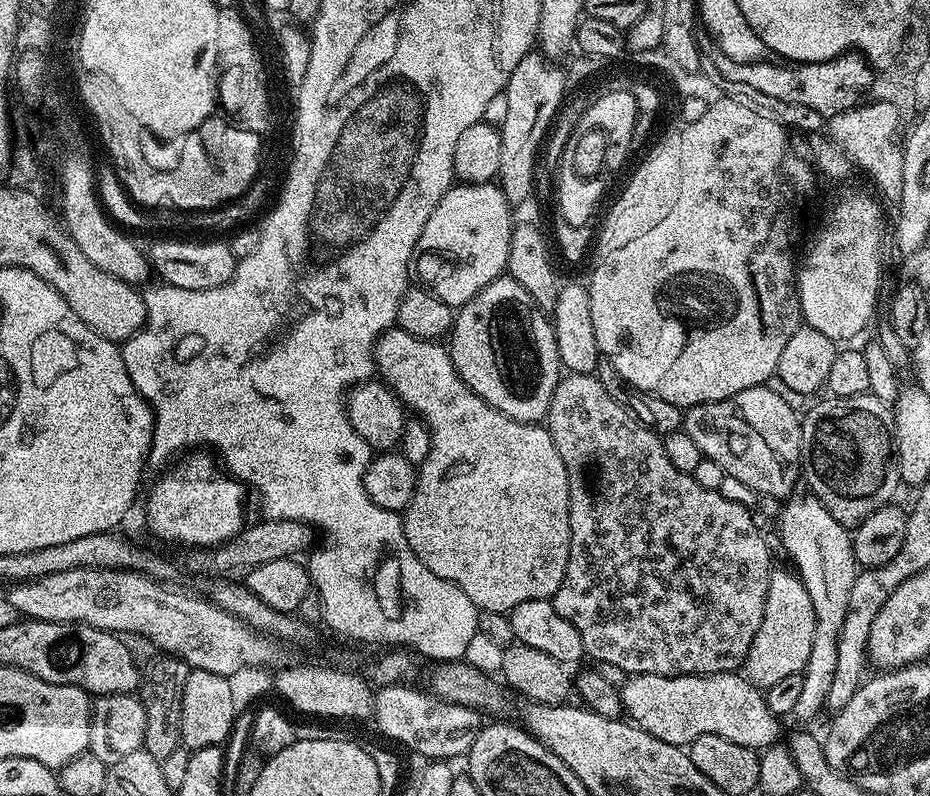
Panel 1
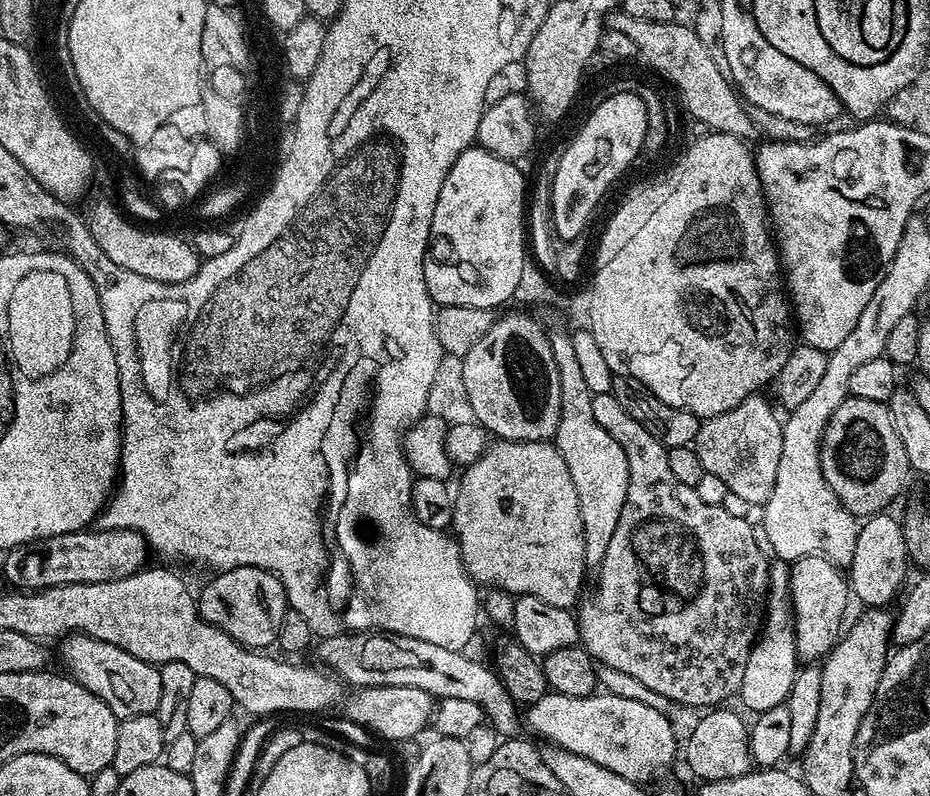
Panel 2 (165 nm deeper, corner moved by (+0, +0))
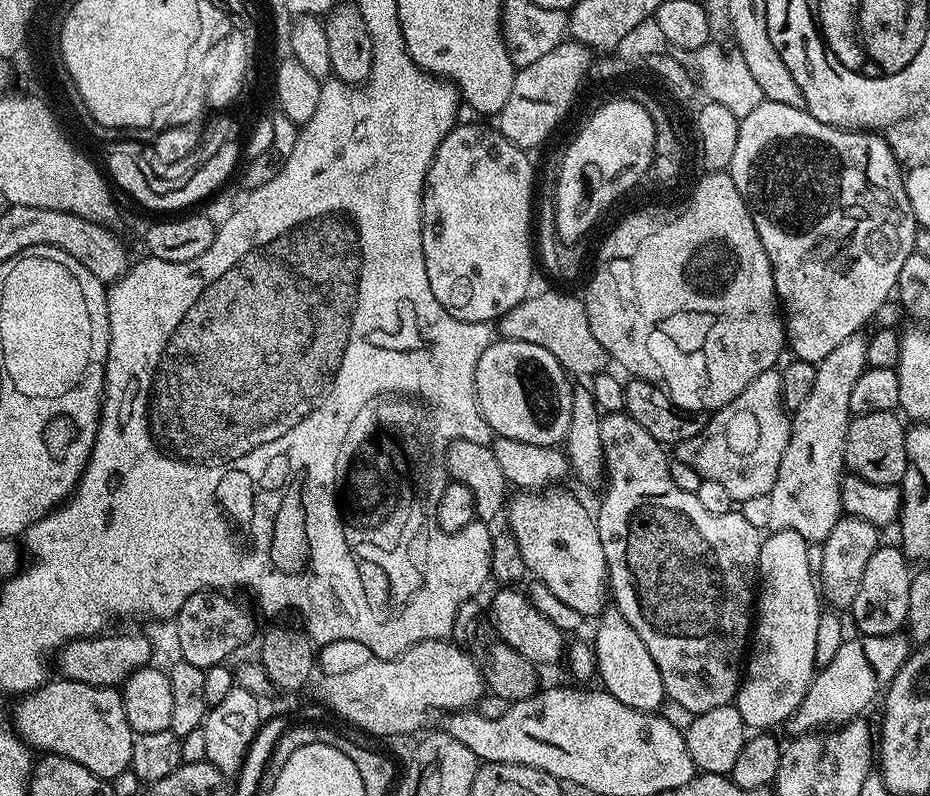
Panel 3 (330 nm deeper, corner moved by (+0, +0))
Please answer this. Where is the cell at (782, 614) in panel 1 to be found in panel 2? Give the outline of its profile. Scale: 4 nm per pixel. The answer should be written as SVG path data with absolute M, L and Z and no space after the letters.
M803 556L788 569L788 598L795 629L796 655L801 661L816 662L828 655L845 627L844 611L850 601L850 584L845 573L821 556Z

